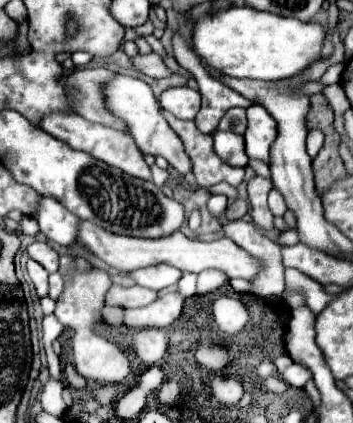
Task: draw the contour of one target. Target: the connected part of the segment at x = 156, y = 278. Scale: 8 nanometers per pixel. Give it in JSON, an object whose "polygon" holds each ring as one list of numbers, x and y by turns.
{"polygon":[[150,266,144,268,144,288,164,290,174,286,182,278,182,272,172,266]]}

